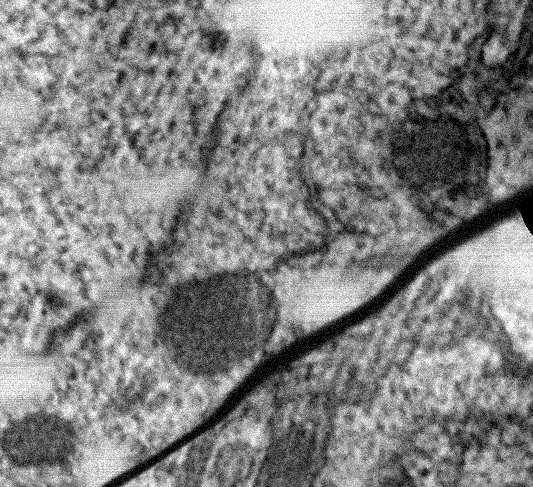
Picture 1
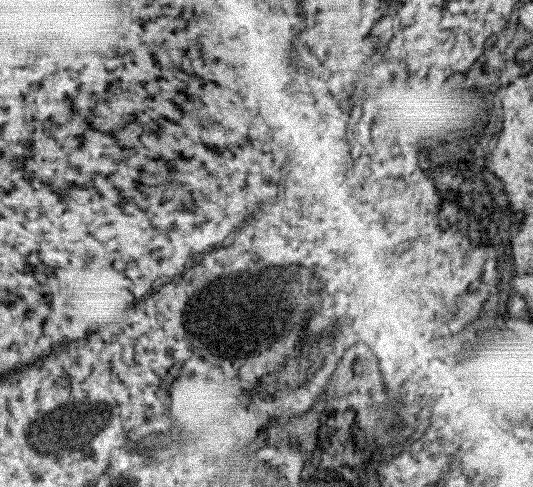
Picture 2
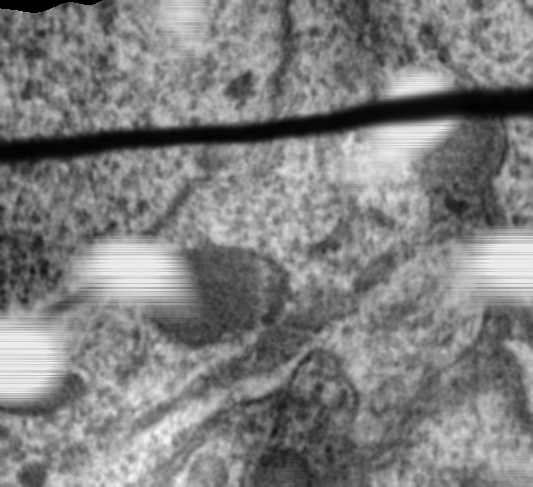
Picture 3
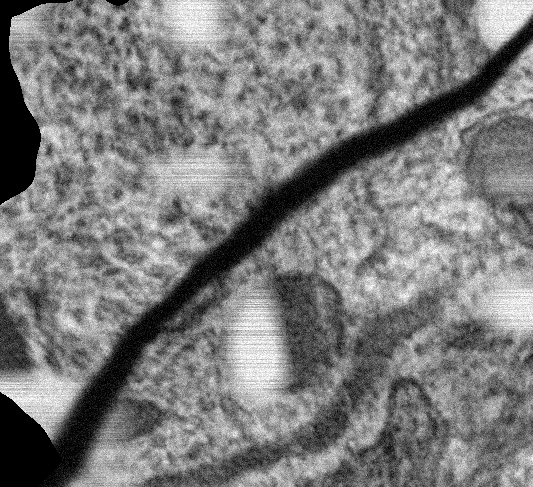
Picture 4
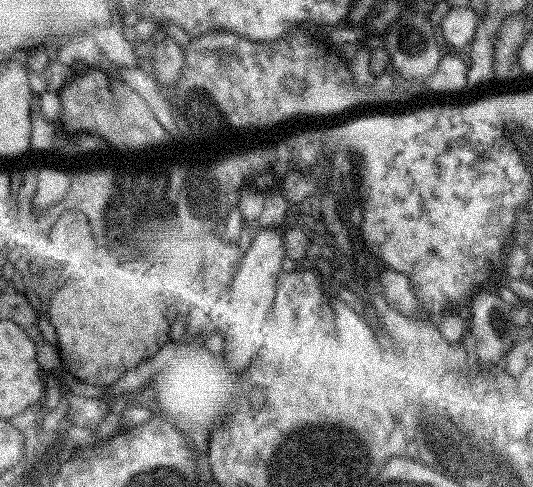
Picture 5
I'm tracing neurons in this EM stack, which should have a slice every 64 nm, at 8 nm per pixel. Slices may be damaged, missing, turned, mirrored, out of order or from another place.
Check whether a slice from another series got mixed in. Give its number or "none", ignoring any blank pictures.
5

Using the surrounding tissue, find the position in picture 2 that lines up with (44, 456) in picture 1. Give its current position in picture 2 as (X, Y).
(66, 444)

